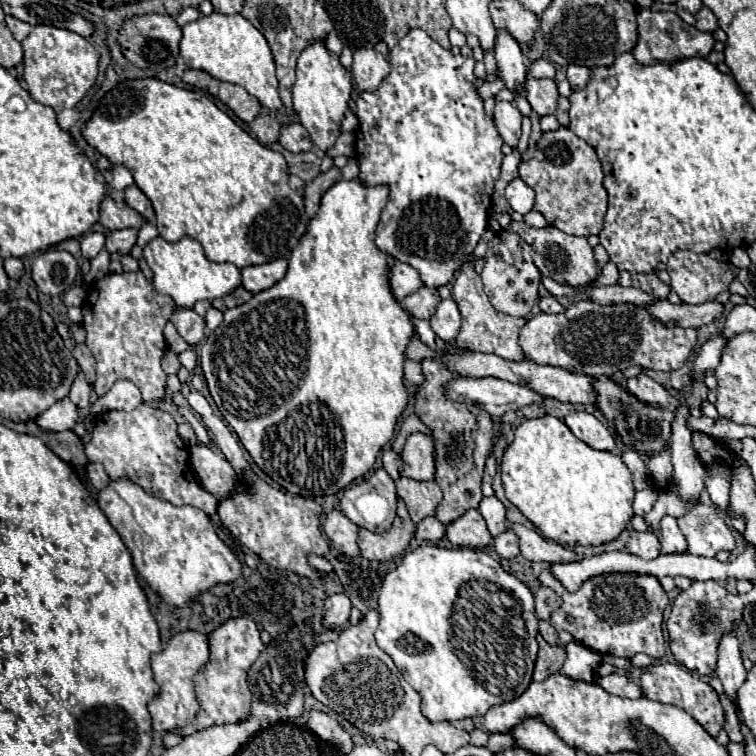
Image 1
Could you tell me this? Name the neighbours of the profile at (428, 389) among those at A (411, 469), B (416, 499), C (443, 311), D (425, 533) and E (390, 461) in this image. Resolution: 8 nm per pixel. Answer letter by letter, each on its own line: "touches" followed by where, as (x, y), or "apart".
A: touches (433, 455)
B: touches (441, 493)
C: apart
D: touches (439, 520)
E: apart

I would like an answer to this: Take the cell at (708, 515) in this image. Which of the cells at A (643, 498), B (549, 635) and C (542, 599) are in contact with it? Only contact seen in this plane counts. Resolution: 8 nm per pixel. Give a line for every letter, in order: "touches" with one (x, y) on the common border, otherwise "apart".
A: apart
B: apart
C: apart

